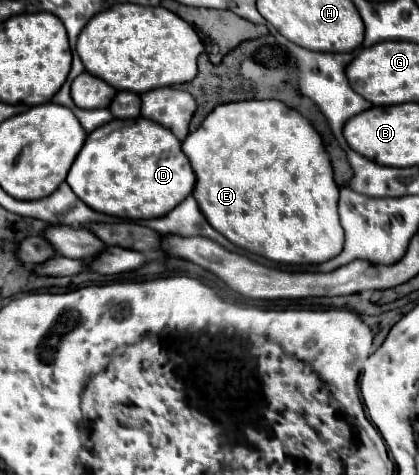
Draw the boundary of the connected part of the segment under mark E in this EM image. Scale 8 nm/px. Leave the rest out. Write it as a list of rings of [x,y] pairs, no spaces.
[[[269,99],[269,101],[239,101],[239,103],[225,103],[215,107],[205,121],[201,123],[201,127],[193,133],[187,135],[187,139],[181,143],[183,153],[189,157],[191,167],[197,175],[197,185],[193,189],[193,197],[199,203],[201,213],[205,215],[205,219],[209,221],[209,225],[213,229],[217,229],[223,237],[227,237],[235,247],[241,247],[249,253],[255,253],[259,257],[265,257],[273,263],[283,263],[283,265],[319,265],[325,263],[329,259],[333,259],[335,255],[341,253],[343,247],[343,231],[341,231],[341,223],[339,223],[339,215],[337,215],[337,199],[339,199],[339,187],[333,181],[333,169],[331,169],[331,161],[329,155],[323,147],[323,141],[319,137],[319,133],[313,129],[313,125],[299,115],[297,111],[285,107],[281,101]]]

